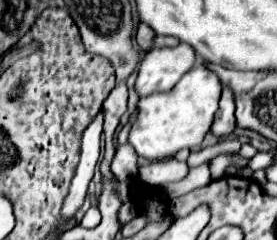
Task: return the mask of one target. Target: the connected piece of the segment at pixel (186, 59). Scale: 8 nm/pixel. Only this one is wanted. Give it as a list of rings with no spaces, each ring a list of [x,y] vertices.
[[[188,43],[176,47],[158,47],[152,49],[142,65],[136,79],[136,91],[140,97],[146,97],[154,91],[168,91],[178,79],[190,71],[196,63],[196,53]]]

